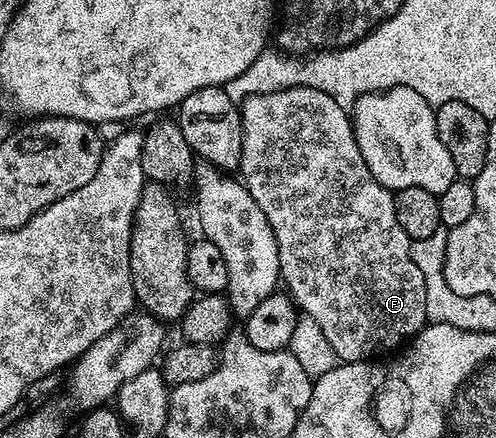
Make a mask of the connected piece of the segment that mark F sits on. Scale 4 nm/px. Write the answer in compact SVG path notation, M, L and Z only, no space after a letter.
M290 87L282 91L270 91L266 95L250 95L239 106L242 119L242 159L239 176L244 186L254 195L254 203L262 207L262 215L270 223L274 231L274 239L278 239L278 259L280 260L280 279L297 308L314 319L322 333L333 347L337 360L344 363L369 360L384 355L386 351L403 346L418 334L427 324L426 283L422 271L418 271L418 263L412 258L412 243L406 231L398 224L398 215L394 215L393 190L382 187L374 175L370 175L370 167L366 167L366 159L362 159L362 151L358 151L356 136L352 130L352 118L349 110L339 105L326 91L314 91L314 87Z

